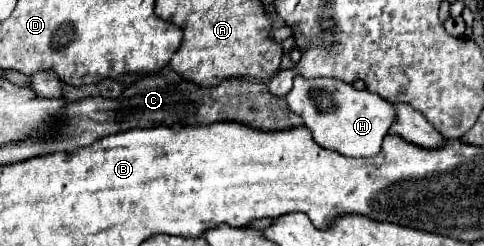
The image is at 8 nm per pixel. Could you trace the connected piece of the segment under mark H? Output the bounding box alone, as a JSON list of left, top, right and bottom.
[286,76,396,156]

